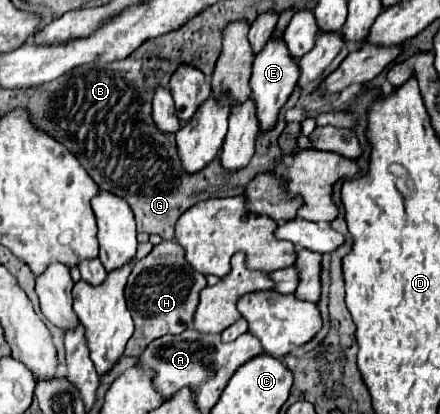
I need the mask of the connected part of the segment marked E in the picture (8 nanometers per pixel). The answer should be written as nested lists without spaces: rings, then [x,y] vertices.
[[[269,40],[267,48],[255,56],[253,62],[253,76],[251,76],[251,100],[255,102],[255,110],[257,110],[257,122],[259,122],[259,132],[269,132],[277,118],[279,118],[279,110],[283,108],[283,104],[289,100],[291,92],[295,90],[297,84],[297,74],[299,74],[299,66],[293,58],[289,58],[287,46],[283,40]]]

